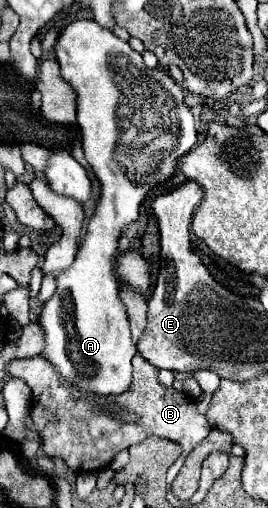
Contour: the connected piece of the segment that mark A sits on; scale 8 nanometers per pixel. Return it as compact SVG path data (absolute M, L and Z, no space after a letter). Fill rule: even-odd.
M76 19L68 23L58 33L54 53L64 79L72 87L76 87L82 149L102 185L102 193L96 213L88 223L88 233L84 243L80 245L74 265L56 277L58 289L54 297L42 305L38 317L46 339L46 349L42 357L48 359L66 381L78 385L86 393L120 395L132 383L130 359L136 355L136 345L130 339L126 309L118 297L118 239L124 233L126 225L138 219L140 203L148 195L148 191L164 183L176 171L178 159L194 147L196 127L194 117L184 103L184 91L172 81L172 77L164 69L148 69L140 53L136 53L126 41L118 39L110 29L100 27L94 19Z

